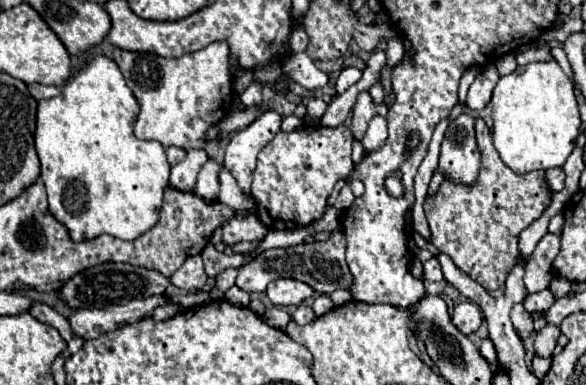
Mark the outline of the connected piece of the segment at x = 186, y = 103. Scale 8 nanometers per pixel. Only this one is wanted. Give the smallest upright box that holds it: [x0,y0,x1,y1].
[114,41,232,151]

